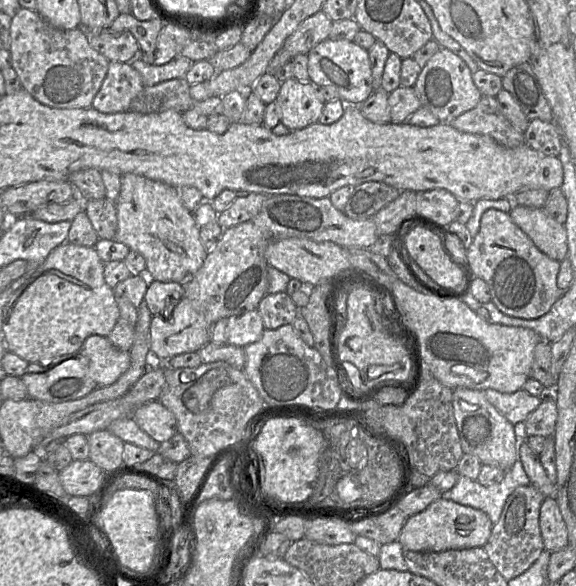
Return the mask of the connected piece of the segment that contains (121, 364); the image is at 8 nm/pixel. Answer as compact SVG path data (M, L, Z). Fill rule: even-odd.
M104 336L87 337L80 353L88 360L88 374L97 387L113 384L130 366L129 351L116 348Z

